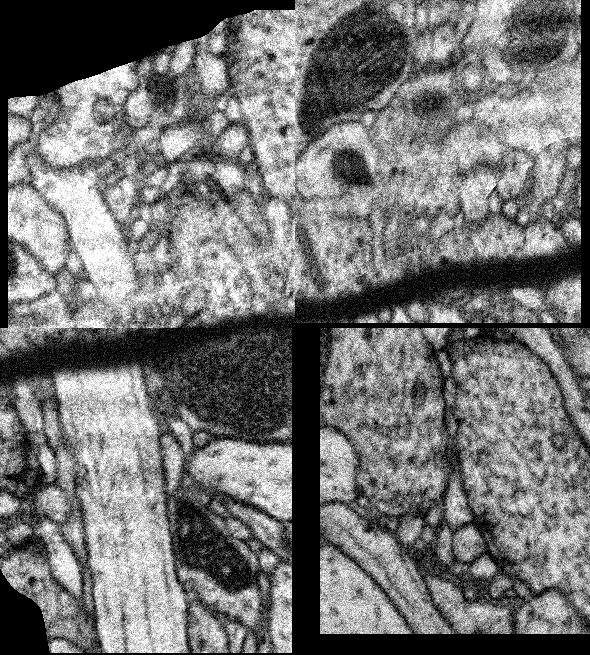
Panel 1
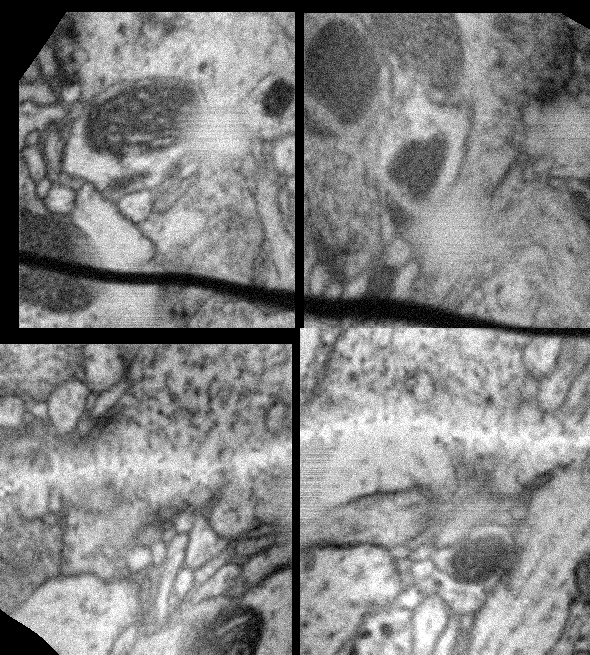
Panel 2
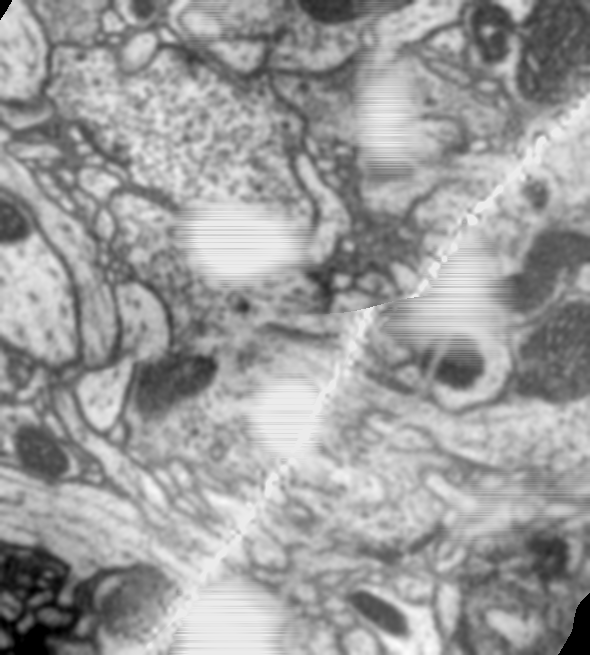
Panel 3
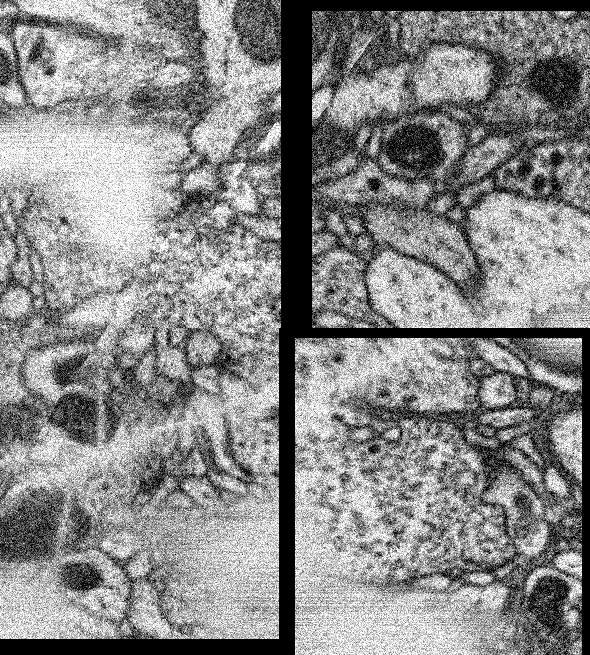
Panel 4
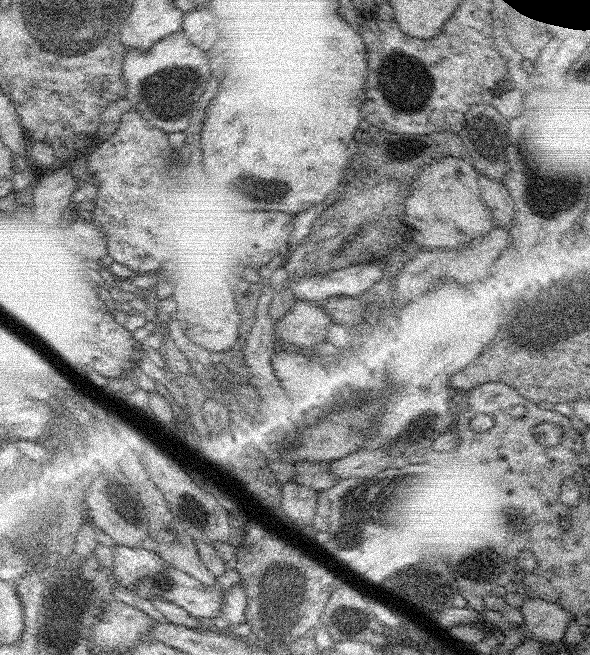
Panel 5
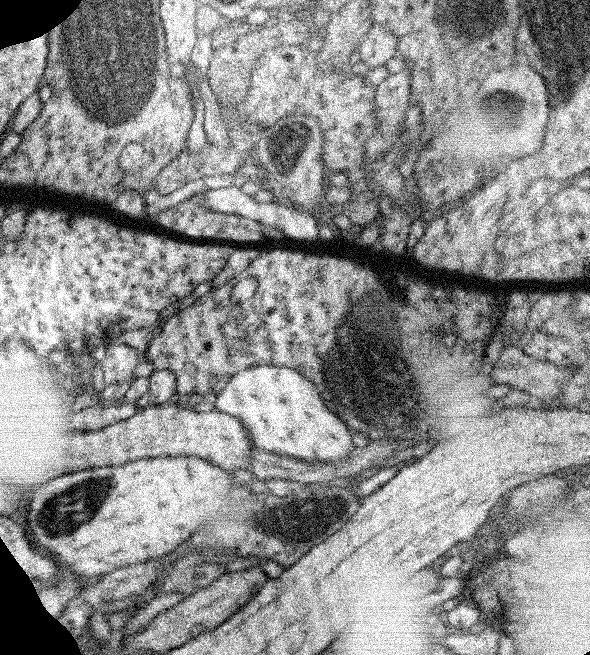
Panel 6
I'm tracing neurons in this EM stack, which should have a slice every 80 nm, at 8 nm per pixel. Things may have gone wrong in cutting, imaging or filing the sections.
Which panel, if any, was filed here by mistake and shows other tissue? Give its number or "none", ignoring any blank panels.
5

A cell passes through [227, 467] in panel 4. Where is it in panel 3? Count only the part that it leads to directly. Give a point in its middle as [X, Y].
[334, 219]

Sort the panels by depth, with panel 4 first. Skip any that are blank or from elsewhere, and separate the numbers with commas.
4, 2, 3, 6, 1

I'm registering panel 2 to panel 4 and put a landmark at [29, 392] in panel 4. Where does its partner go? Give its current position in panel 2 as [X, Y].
[454, 87]

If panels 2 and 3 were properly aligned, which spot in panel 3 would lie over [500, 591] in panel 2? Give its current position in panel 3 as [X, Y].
[22, 482]

